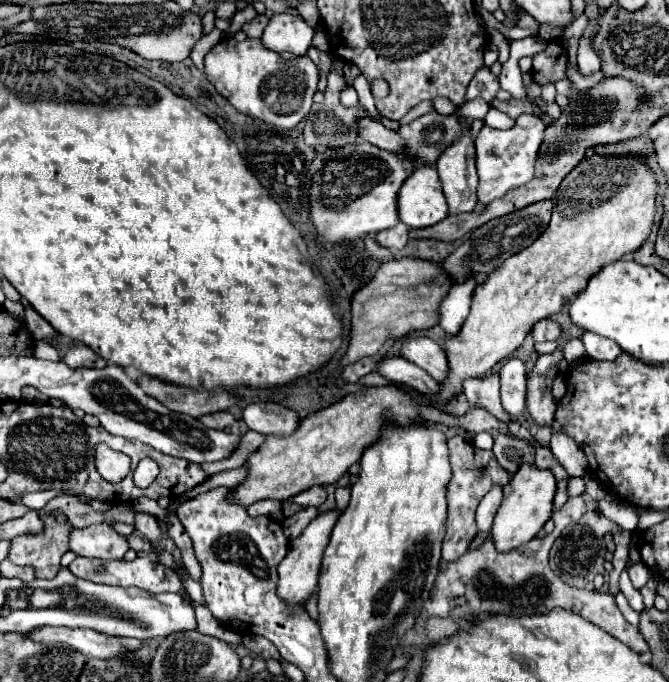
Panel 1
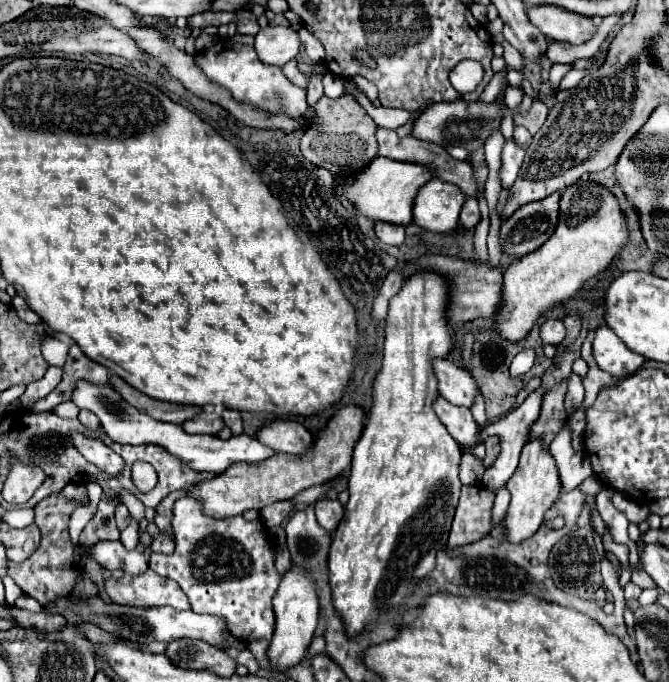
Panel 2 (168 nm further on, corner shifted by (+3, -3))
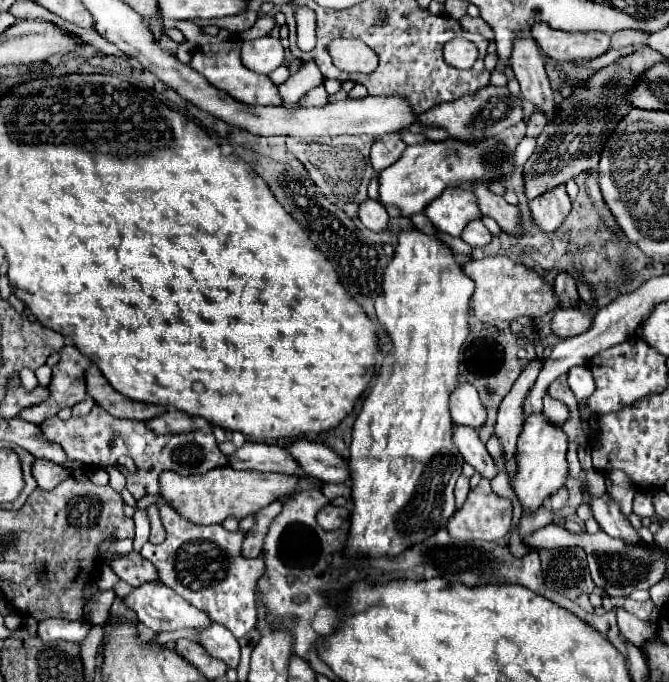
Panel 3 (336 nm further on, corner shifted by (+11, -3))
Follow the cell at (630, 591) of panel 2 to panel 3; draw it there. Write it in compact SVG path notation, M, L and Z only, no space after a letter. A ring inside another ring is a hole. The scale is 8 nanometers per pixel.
M623 605L617 607L617 623L619 623L621 635L623 635L627 641L635 643L637 647L641 647L641 643L645 643L645 641L651 637L651 629L649 629L641 619L633 617L631 613L627 613L627 611L623 609Z

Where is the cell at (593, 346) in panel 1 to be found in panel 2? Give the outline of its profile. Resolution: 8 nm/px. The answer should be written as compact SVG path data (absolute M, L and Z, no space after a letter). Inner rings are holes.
M601 325L595 333L593 355L599 369L611 373L617 379L629 377L647 361L643 359L643 355L637 355L629 347L625 347L625 343L607 325Z

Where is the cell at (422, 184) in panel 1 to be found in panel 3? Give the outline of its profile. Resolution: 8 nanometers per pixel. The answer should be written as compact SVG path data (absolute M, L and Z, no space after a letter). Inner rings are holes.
M447 187L437 199L433 199L423 211L439 231L459 237L469 219L481 217L477 199L469 189Z

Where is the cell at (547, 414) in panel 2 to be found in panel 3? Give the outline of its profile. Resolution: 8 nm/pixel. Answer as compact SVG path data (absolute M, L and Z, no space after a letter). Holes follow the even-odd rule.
M561 375L561 379L555 379L555 383L549 387L549 393L551 393L553 399L559 399L559 401L575 401L575 405L577 405L577 399L575 399L573 391L567 385L567 375Z

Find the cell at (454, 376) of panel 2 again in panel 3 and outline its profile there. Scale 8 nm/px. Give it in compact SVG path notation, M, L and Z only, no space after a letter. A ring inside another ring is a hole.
M461 381L449 395L449 409L451 409L451 419L457 425L469 425L469 427L481 427L485 423L485 409L479 401L477 389Z

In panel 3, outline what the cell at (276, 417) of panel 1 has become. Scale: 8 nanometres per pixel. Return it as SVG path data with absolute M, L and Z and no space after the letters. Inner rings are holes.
M297 439L285 447L289 455L301 465L309 477L317 477L325 483L349 481L347 463L323 443L313 443L307 439Z

